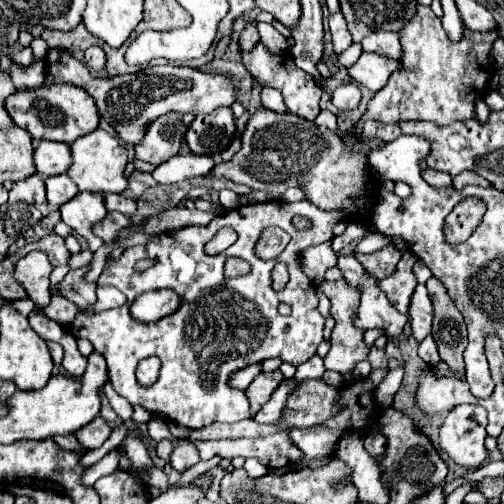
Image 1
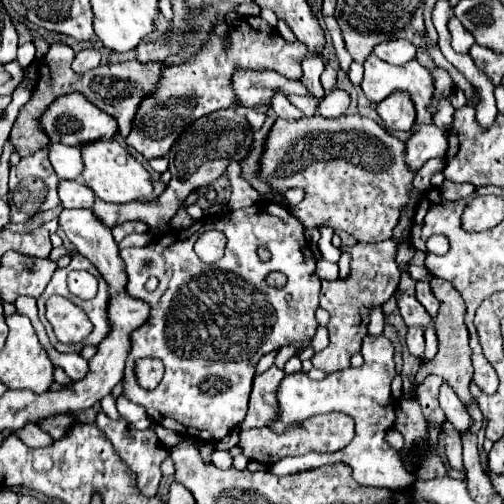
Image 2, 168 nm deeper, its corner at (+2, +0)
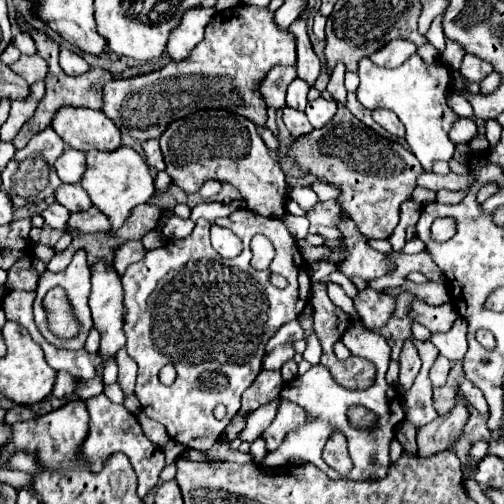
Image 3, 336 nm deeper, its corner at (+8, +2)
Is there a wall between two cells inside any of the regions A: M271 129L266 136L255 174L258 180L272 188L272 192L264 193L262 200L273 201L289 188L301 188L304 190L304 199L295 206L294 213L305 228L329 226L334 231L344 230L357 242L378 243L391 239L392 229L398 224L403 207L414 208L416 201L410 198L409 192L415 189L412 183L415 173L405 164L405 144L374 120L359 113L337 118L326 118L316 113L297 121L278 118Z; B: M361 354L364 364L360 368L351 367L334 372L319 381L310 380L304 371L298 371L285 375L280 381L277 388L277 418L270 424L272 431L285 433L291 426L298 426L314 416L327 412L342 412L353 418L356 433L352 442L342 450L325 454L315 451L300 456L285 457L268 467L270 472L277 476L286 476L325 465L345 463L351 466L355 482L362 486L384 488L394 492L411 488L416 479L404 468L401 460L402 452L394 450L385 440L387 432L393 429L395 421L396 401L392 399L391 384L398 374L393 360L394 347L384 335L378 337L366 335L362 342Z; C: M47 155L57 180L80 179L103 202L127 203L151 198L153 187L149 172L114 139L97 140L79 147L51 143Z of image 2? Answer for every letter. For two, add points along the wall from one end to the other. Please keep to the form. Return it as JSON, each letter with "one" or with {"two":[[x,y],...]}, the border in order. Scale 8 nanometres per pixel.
{"A":"one","B":"one","C":{"two":[[80,147],[82,161],[80,178]]}}

